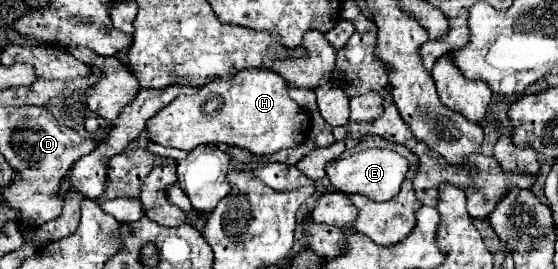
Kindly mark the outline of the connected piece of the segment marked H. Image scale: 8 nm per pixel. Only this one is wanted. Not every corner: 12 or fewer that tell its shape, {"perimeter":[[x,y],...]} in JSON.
{"perimeter":[[270,69],[180,95],[150,141],[272,155],[304,143],[308,113]]}

